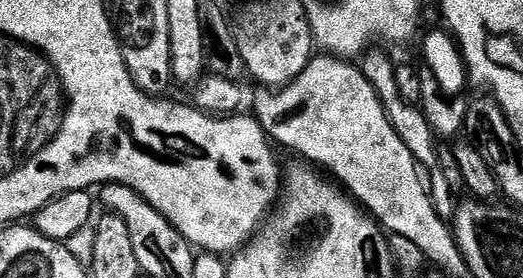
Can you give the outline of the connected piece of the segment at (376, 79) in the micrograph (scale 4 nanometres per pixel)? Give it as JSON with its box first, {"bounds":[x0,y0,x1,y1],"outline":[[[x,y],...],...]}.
{"bounds":[360,49,456,221],"outline":[[[370,49],[361,56],[360,70],[362,76],[368,81],[368,85],[372,85],[372,89],[376,89],[376,93],[382,102],[384,113],[392,125],[392,129],[396,129],[400,141],[404,141],[404,145],[414,154],[419,168],[426,169],[426,167],[435,166],[430,171],[430,179],[428,175],[430,199],[434,202],[435,213],[441,219],[447,221],[453,220],[456,206],[456,192],[448,185],[441,166],[439,166],[440,158],[438,159],[438,151],[434,148],[434,142],[436,142],[434,130],[431,129],[430,122],[427,121],[425,114],[415,104],[406,103],[404,97],[400,97],[400,89],[396,85],[396,63],[393,63],[382,51],[385,50]]]}

